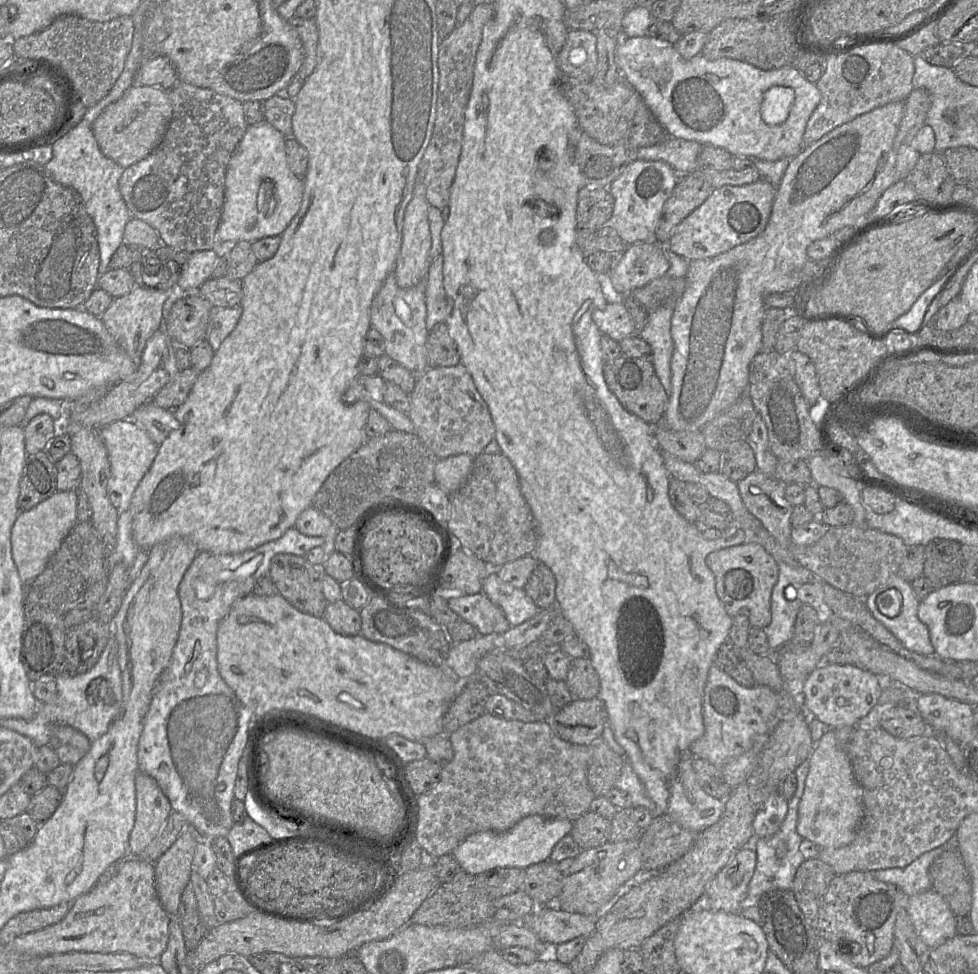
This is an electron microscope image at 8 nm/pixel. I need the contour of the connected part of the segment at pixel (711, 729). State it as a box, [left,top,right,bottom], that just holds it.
[690,665,779,767]

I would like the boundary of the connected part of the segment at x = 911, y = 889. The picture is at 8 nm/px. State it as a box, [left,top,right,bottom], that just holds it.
[871,835,958,897]

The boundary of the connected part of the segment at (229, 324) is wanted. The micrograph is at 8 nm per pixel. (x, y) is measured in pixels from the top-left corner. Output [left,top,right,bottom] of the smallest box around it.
[205,304,241,352]

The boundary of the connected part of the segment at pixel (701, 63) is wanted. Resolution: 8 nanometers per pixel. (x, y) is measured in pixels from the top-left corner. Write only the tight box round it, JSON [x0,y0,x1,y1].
[614,36,821,161]

